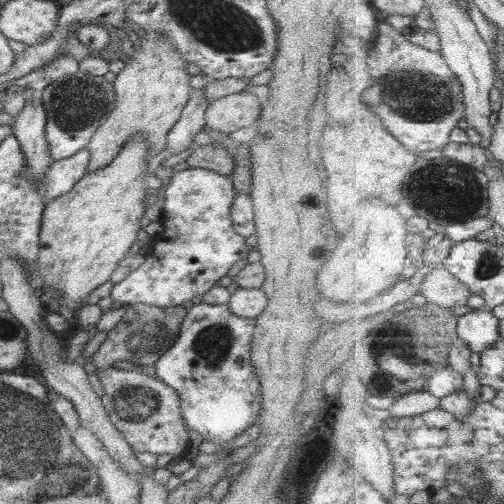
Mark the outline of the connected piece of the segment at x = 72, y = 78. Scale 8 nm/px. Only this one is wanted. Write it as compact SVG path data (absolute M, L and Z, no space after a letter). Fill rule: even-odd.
M75 71L52 80L38 92L45 113L44 133L52 162L75 154L86 148L97 127L114 108L114 86L103 76Z

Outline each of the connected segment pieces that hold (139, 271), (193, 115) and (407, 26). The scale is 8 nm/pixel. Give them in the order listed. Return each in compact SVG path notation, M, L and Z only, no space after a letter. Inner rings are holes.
M191 168L172 173L167 185L163 187L163 209L159 222L163 232L159 234L163 240L155 240L148 244L149 249L144 255L144 262L125 279L110 289L112 302L127 305L135 302L157 306L170 307L180 305L193 298L202 296L215 285L217 280L225 277L227 271L239 260L247 258L250 249L245 245L245 239L238 236L232 228L230 218L231 203L235 192L232 180L206 168Z
M204 87L190 91L188 101L182 108L177 122L166 134L165 149L171 153L171 156L185 149L191 149L194 146L193 136L206 127L204 112L210 102L202 92Z
M425 10L417 15L401 16L401 14L383 15L403 36L427 50L442 50L441 35L432 22L431 15Z

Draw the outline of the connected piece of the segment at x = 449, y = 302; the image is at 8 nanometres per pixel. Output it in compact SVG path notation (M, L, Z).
M444 267L425 277L421 293L429 303L443 309L465 306L471 298L471 290Z

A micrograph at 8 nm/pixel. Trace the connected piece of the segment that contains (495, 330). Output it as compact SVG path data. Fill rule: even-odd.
M480 308L460 317L458 338L465 341L471 351L482 354L502 337L500 324L501 319L494 315L493 310Z

